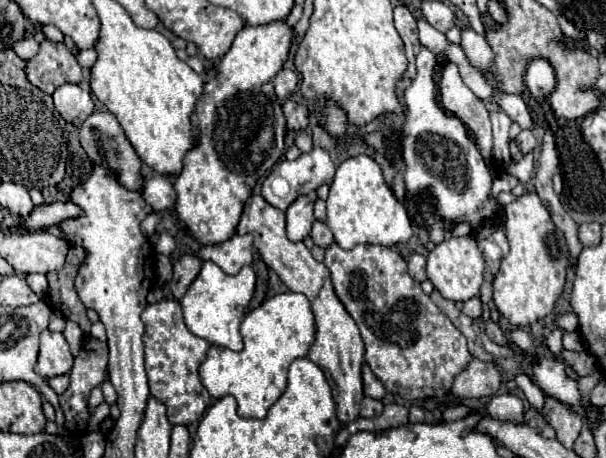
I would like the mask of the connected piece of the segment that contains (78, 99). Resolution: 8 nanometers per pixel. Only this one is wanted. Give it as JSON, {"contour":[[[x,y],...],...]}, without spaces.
{"contour":[[[63,84],[53,92],[57,112],[71,124],[81,126],[83,120],[95,110],[91,94],[81,90],[77,84]]]}

